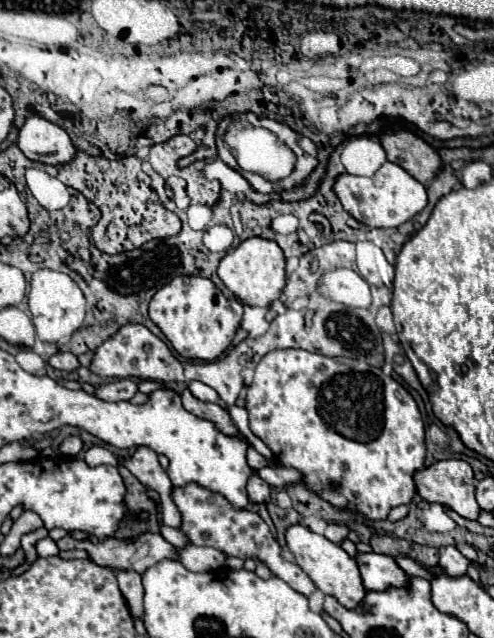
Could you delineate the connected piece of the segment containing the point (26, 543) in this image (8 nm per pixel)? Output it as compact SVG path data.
M42 527L42 529L38 529L38 531L34 531L34 533L24 535L24 537L22 537L22 549L26 549L26 551L34 549L36 541L38 541L38 539L42 539L42 537L48 537L48 531L46 531L44 527Z

